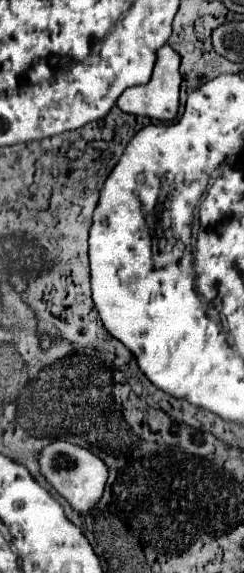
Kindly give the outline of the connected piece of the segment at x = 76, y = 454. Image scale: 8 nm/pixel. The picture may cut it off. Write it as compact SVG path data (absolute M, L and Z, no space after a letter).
M55 441L43 449L39 463L41 463L41 473L45 475L45 479L57 489L61 497L65 497L73 505L75 511L83 513L97 505L99 497L103 495L105 481L107 481L107 467L99 457L81 449L79 445Z

